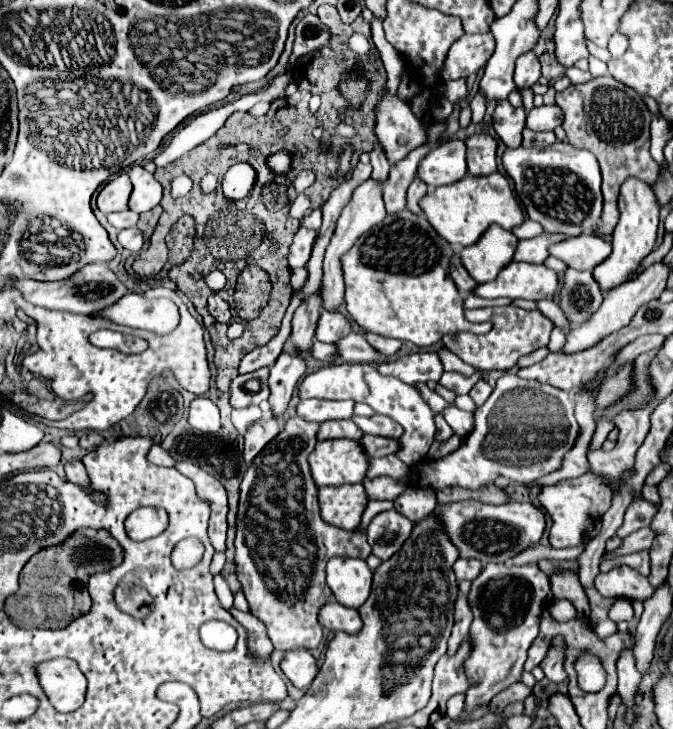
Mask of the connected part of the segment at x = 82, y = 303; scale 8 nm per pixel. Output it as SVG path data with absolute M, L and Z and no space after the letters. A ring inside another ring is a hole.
M86 264L70 278L64 278L58 282L38 282L38 280L18 280L18 278L12 278L10 282L24 296L24 300L36 306L50 308L50 310L78 312L78 314L94 314L114 304L128 292L128 288L116 278L116 274L108 268L108 264Z

